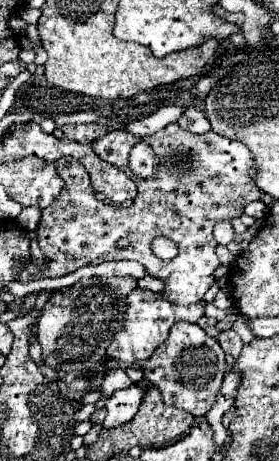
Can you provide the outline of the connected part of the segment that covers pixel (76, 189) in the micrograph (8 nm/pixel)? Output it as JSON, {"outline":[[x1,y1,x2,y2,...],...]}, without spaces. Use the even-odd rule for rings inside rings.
{"outline":[[177,122,143,139,135,138,125,130,107,132,95,140,93,146,105,162,123,168,137,182,137,198,131,206,95,200,87,170,75,158,59,158,55,168,65,184,61,194,43,210,41,222,37,226,37,242,45,254,45,264,39,268,33,258,21,258,23,268,17,276,17,282,63,276,85,264,137,260,153,278,165,280,165,296,169,300,177,304,195,304,203,300,203,294,215,282,213,272,221,264,216,254,218,243,211,234,213,226,217,222,241,216,245,204,259,200,261,196,261,190,253,182,255,166,247,146,215,132,193,134,181,128],[139,141,149,144,155,154,169,154,171,149,177,149,178,154,188,156,191,170,195,168,195,172,159,172,149,180,135,177,129,169,127,158,131,148],[157,236,167,236,175,242,179,254,173,260,161,260,153,256,151,242],[119,238,127,238,129,246,121,250,117,246]]}

